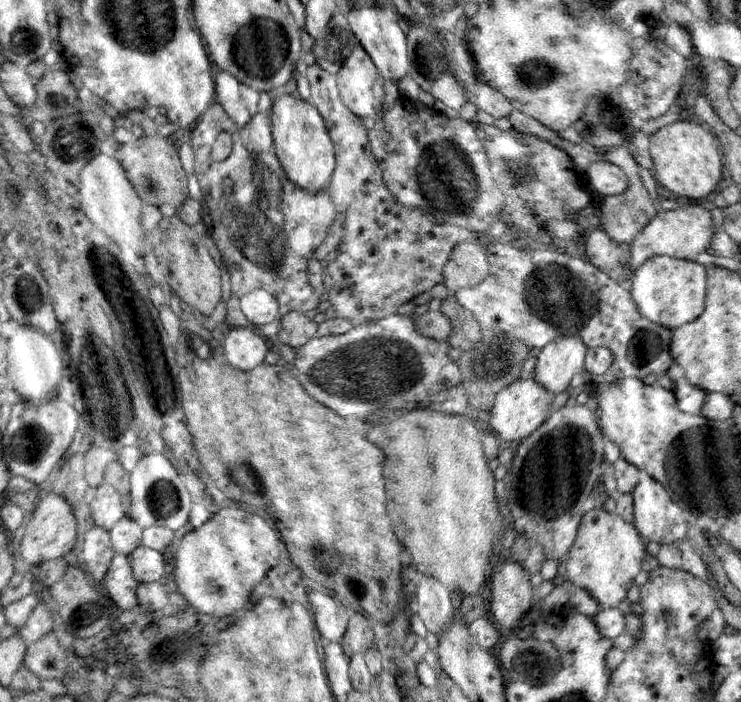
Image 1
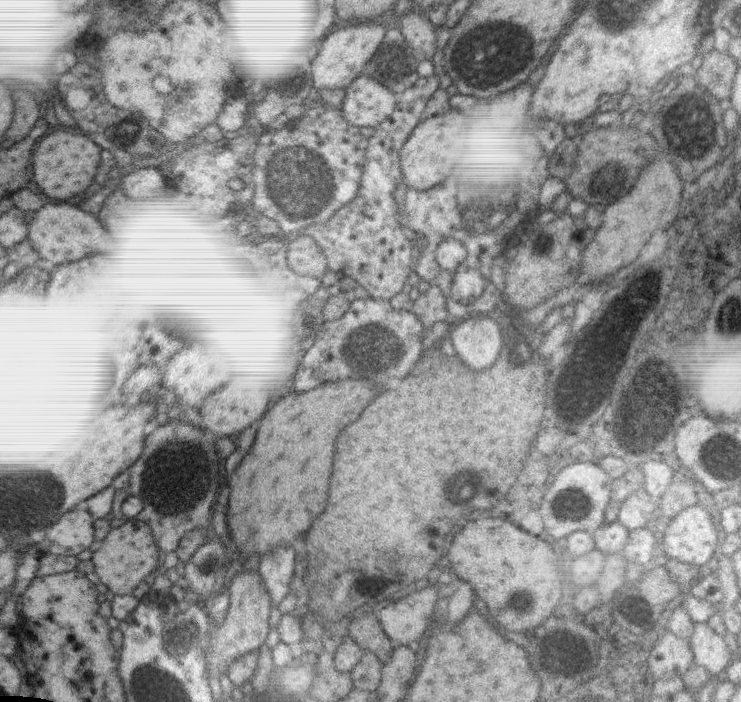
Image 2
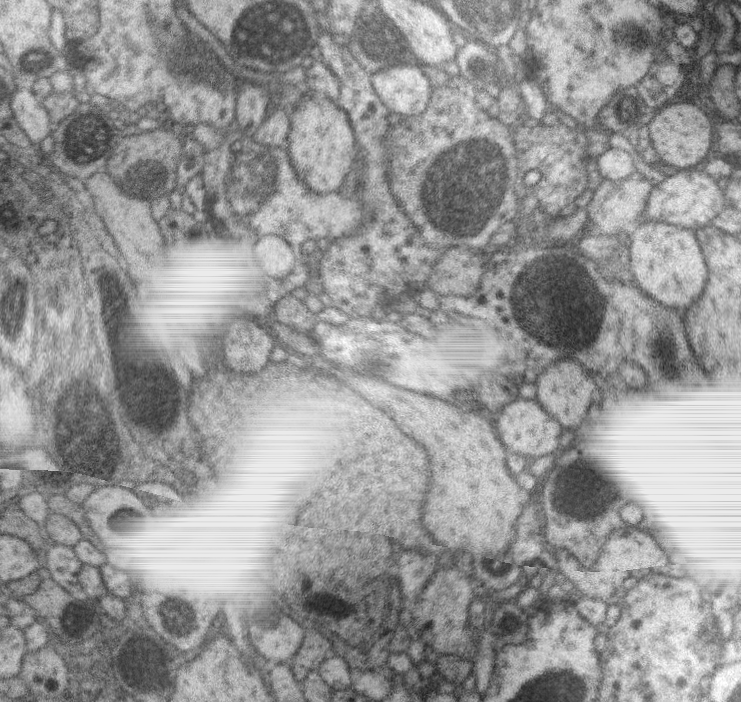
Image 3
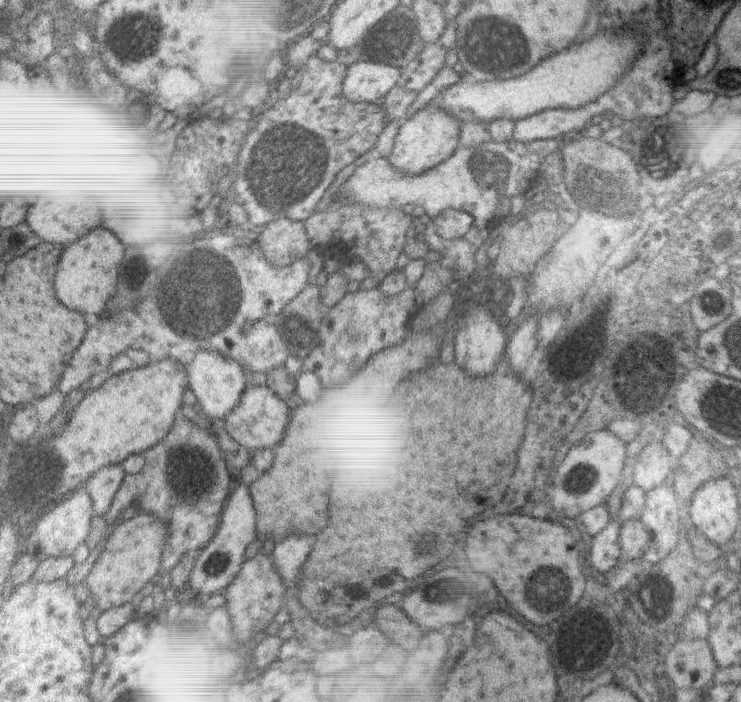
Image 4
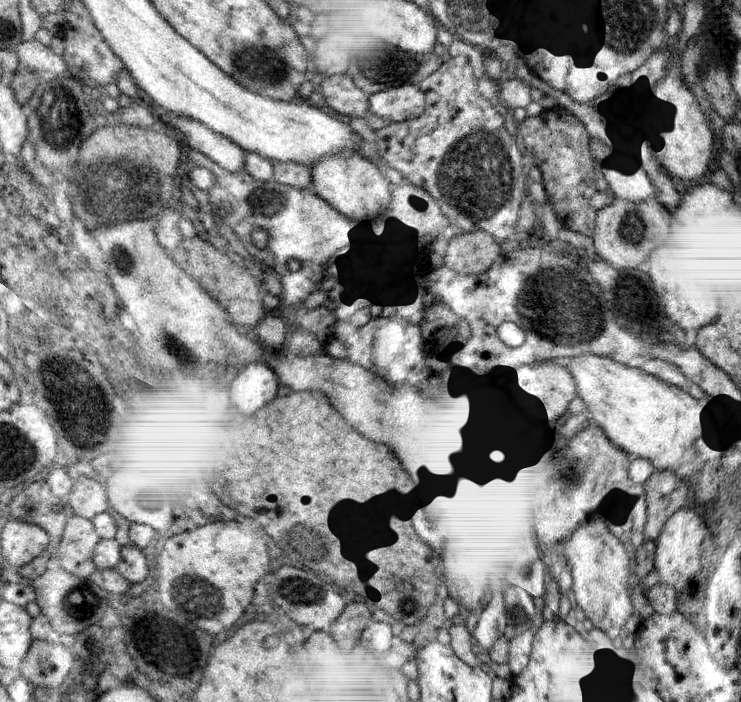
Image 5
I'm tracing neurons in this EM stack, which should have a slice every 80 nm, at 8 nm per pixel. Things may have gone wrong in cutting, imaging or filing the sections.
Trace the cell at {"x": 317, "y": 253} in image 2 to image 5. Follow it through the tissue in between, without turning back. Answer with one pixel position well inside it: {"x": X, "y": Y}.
{"x": 470, "y": 253}

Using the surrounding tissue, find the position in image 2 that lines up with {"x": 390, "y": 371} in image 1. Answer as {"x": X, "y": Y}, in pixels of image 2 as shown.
{"x": 357, "y": 350}

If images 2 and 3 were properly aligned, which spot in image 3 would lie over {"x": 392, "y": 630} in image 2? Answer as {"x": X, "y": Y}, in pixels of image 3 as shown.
{"x": 292, "y": 649}

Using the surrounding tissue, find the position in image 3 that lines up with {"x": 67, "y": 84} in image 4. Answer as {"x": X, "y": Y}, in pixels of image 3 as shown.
{"x": 700, "y": 80}

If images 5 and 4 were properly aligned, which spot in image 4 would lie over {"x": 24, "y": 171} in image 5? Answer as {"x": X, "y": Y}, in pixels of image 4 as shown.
{"x": 687, "y": 192}

